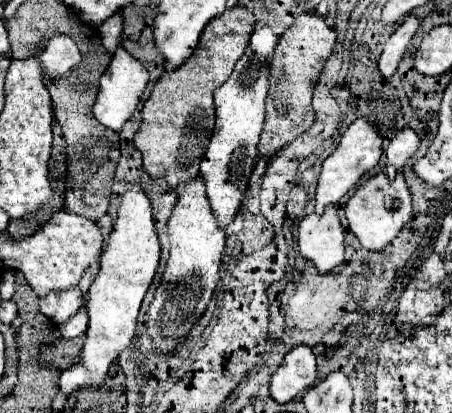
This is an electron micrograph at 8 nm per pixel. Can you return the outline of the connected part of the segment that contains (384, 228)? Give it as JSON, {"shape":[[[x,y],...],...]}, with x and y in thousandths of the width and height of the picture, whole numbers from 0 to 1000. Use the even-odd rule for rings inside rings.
{"shape":[[[838,416],[808,436],[785,470],[763,494],[763,523],[772,533],[772,557],[794,576],[794,586],[816,605],[847,605],[874,567],[909,533],[909,470],[883,416],[874,436],[861,436],[852,416]]]}

